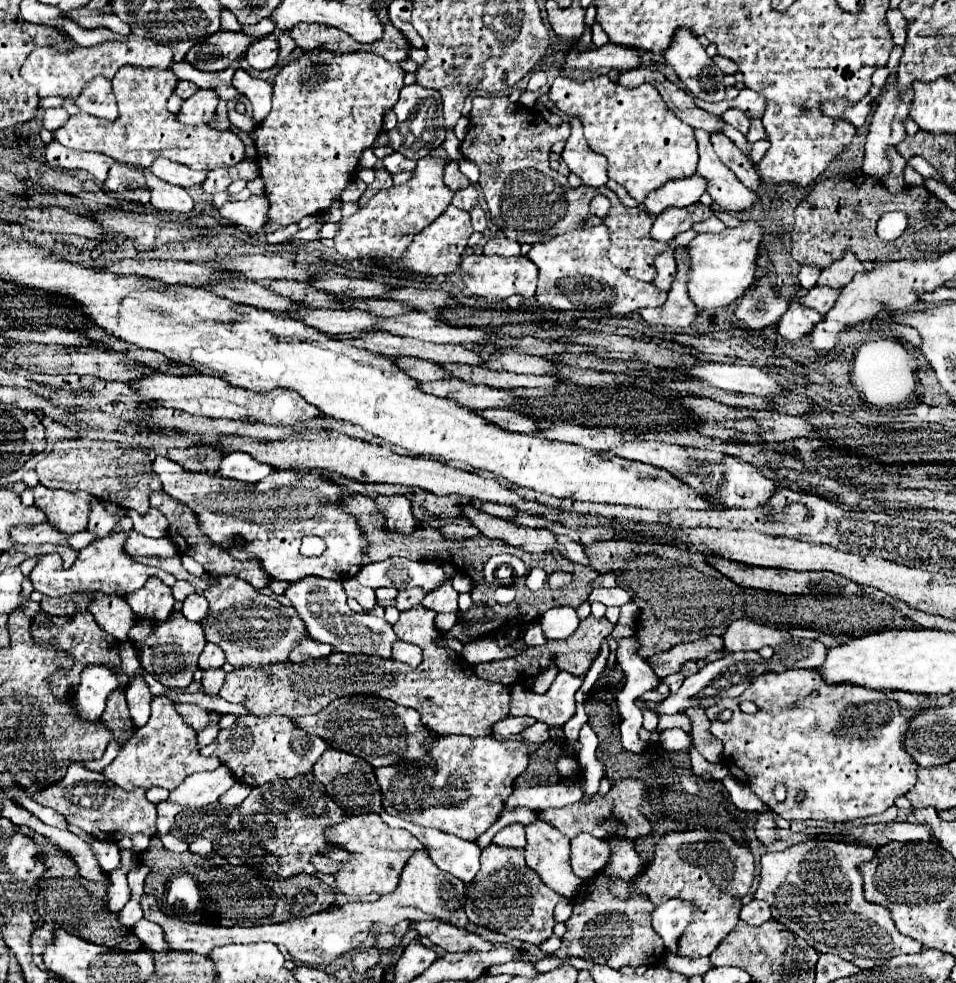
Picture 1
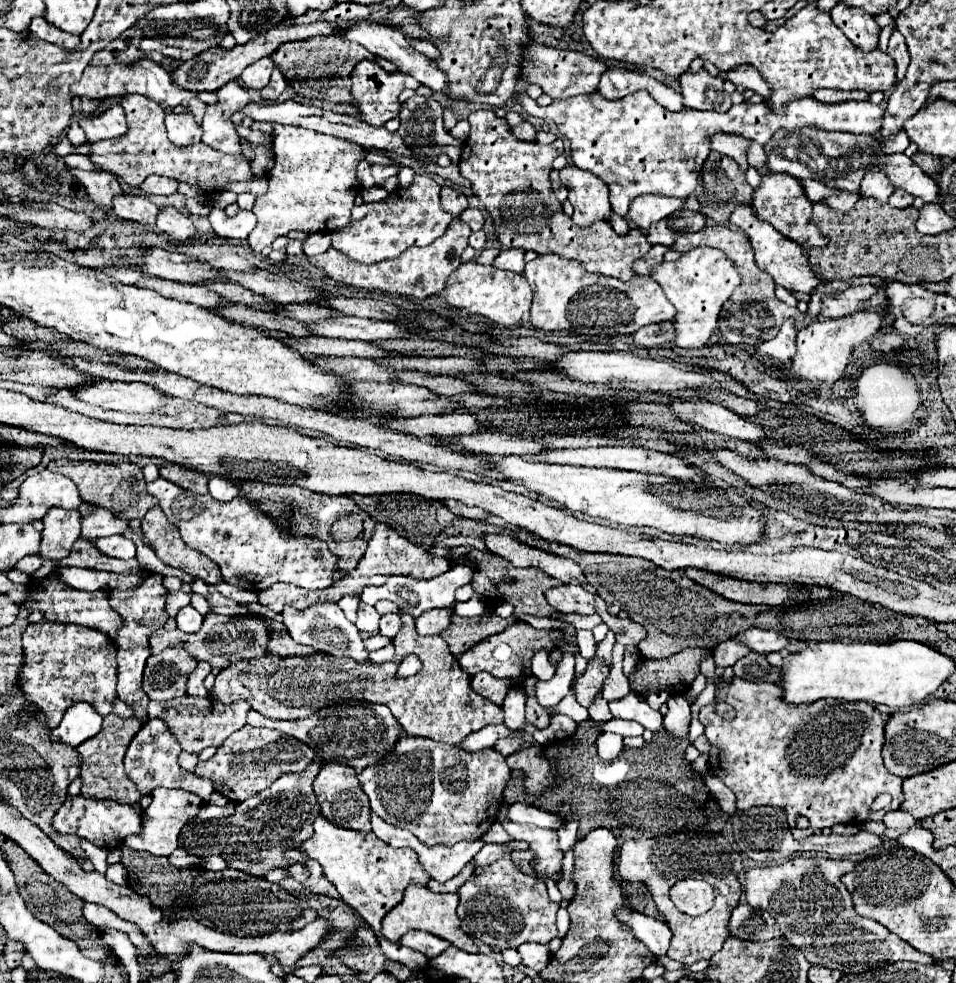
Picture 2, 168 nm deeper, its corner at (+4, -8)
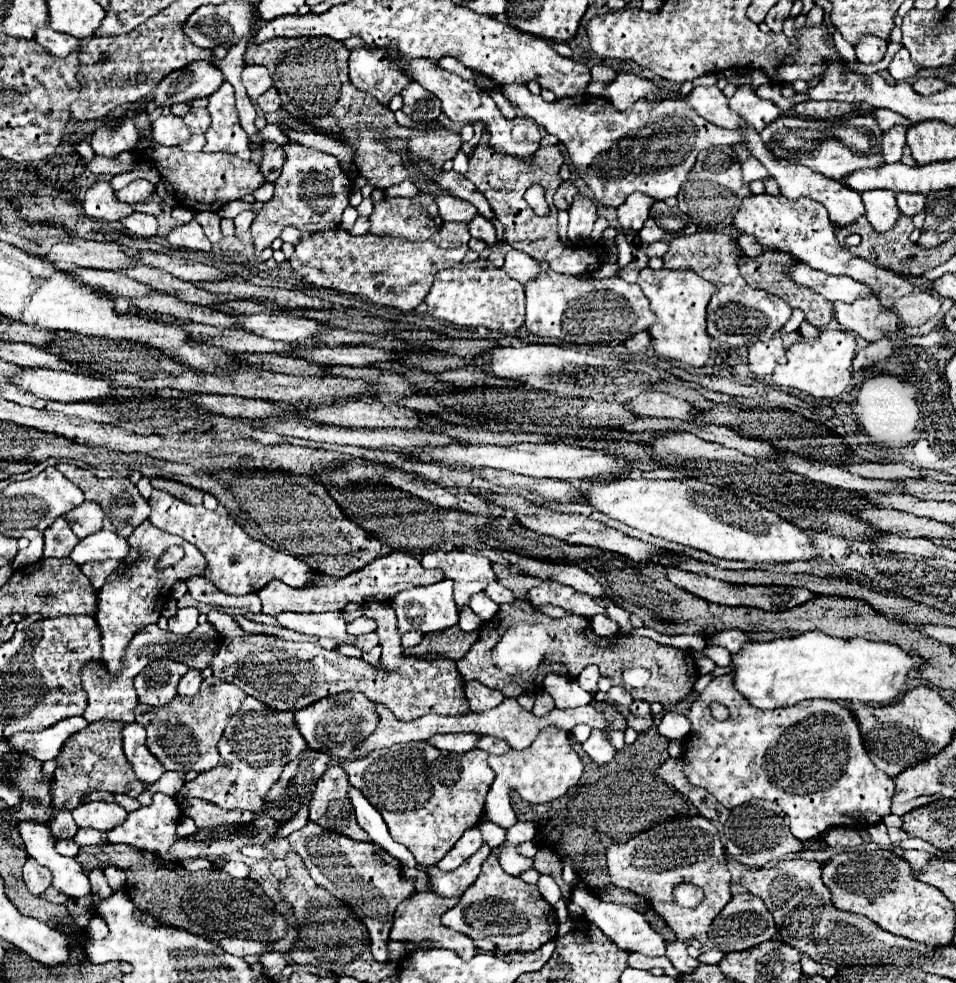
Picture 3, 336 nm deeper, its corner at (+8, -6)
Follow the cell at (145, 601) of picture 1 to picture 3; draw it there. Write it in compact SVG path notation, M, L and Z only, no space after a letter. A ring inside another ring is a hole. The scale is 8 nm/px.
M150 520L142 522L138 528L128 538L130 552L124 560L120 560L120 566L106 578L106 584L98 592L98 612L96 612L96 622L102 632L102 660L106 662L110 672L120 672L124 668L122 664L122 654L132 636L152 624L158 622L160 612L162 612L162 596L168 596L174 582L178 580L188 580L190 576L200 576L206 568L206 558L198 552L196 546L188 544L182 538L176 538L156 526L150 524ZM168 546L182 546L186 550L186 556L172 568L166 570L156 570L156 562L162 556L162 552Z

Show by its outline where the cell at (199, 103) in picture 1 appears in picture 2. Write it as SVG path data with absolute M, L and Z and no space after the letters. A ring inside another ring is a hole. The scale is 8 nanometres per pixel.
M188 110L166 114L166 130L168 130L168 138L176 142L176 146L196 144L200 142L202 136L202 128L196 124L194 114L190 114Z

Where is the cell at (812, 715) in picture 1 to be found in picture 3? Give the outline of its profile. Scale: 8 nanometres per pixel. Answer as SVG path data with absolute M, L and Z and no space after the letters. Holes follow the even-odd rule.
M728 674L714 678L708 688L692 702L688 720L692 722L692 730L684 738L684 774L690 784L714 794L714 798L728 810L754 798L774 800L790 818L790 832L802 842L812 840L834 826L862 830L882 822L882 818L890 814L894 782L868 758L860 738L858 722L844 704L832 700L802 700L800 704L788 708L756 710L744 700L742 694L738 694L734 680ZM712 702L724 704L730 710L730 716L722 722L716 720L710 712Z

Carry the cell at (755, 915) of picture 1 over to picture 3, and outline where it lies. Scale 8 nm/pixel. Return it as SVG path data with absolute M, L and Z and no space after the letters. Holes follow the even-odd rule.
M750 892L734 894L730 904L718 912L716 920L712 920L712 928L708 930L708 942L704 944L704 950L712 950L712 948L718 948L722 952L748 950L754 948L756 944L770 940L774 934L776 934L776 926L764 902L758 896L752 896Z

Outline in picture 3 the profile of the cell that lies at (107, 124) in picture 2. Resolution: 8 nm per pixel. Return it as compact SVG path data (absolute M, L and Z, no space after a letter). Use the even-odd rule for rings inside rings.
M132 118L120 120L116 126L102 126L90 136L90 144L98 156L116 158L122 152L132 152L140 140Z

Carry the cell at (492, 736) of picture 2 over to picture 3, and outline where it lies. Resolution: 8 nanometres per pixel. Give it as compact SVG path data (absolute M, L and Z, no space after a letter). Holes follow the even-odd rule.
M448 734L448 736L432 736L432 740L428 740L432 746L440 748L440 750L452 750L452 752L466 752L472 750L476 740L480 736L476 734Z

